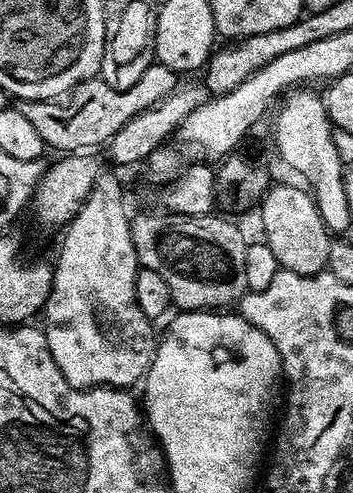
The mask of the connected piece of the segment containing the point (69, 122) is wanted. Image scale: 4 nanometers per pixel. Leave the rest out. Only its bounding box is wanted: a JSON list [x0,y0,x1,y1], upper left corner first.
[16,62,179,154]

